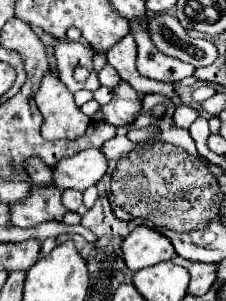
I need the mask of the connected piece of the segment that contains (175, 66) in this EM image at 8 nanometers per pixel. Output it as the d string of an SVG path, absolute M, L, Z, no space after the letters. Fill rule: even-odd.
M135 18L131 20L131 34L135 38L137 44L137 70L141 76L151 78L151 80L159 80L159 82L179 82L187 76L193 76L193 66L165 56L161 52L157 52L157 48L153 48L153 44L149 44L149 34L147 34L147 18Z

